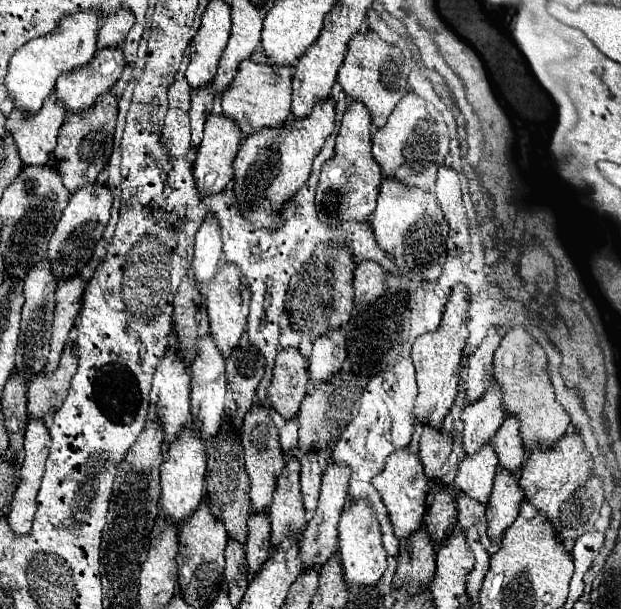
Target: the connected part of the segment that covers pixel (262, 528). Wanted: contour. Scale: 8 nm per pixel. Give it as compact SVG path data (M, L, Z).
M267 513L253 515L249 517L249 537L245 543L245 553L247 553L247 569L249 577L255 577L261 571L261 565L271 557L269 549L269 517Z

